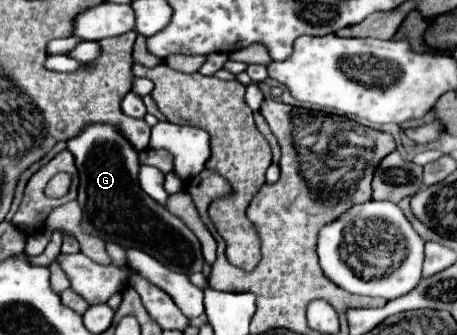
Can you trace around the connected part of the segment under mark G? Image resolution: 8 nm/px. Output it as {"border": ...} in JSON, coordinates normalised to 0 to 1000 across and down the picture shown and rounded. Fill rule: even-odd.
{"border":[[[190,370],[164,412],[147,418],[147,442],[164,472],[164,496],[173,507],[173,615],[182,627],[182,657],[177,681],[195,699],[208,699],[212,710],[230,722],[252,722],[269,740],[304,740],[335,770],[344,770],[357,794],[365,794],[379,812],[418,824],[427,812],[444,806],[444,764],[440,764],[440,728],[431,704],[361,615],[348,603],[330,597],[313,567],[304,561],[300,543],[300,513],[304,513],[304,460],[291,442],[291,430],[265,400],[265,388],[247,370]]]}

